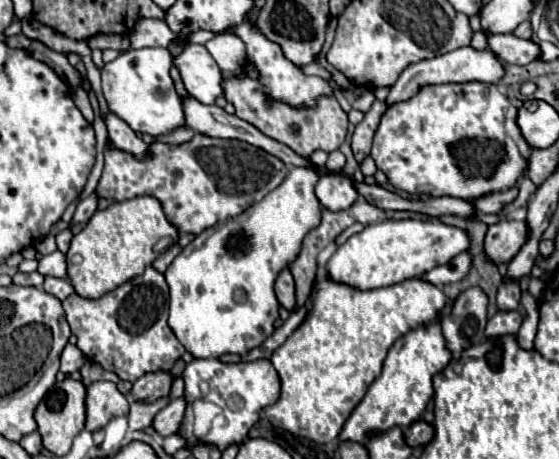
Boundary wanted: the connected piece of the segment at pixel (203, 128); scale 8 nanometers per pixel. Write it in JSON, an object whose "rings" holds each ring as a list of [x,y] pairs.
{"rings":[[[186,98],[182,104],[184,104],[184,116],[186,116],[188,126],[190,126],[194,132],[198,132],[198,134],[204,134],[204,136],[210,136],[210,138],[244,140],[244,142],[248,142],[248,144],[252,144],[252,146],[258,146],[258,148],[266,150],[268,154],[272,154],[272,156],[280,158],[288,168],[290,168],[290,166],[310,166],[308,158],[298,156],[294,150],[290,150],[290,148],[288,148],[288,146],[284,146],[282,142],[276,142],[276,140],[268,138],[268,136],[266,136],[266,134],[262,134],[256,126],[252,126],[250,122],[244,122],[244,120],[240,120],[240,118],[232,116],[232,114],[228,114],[228,112],[226,112],[224,108],[220,108],[220,106],[206,106],[206,104],[196,102],[194,98]]]}

